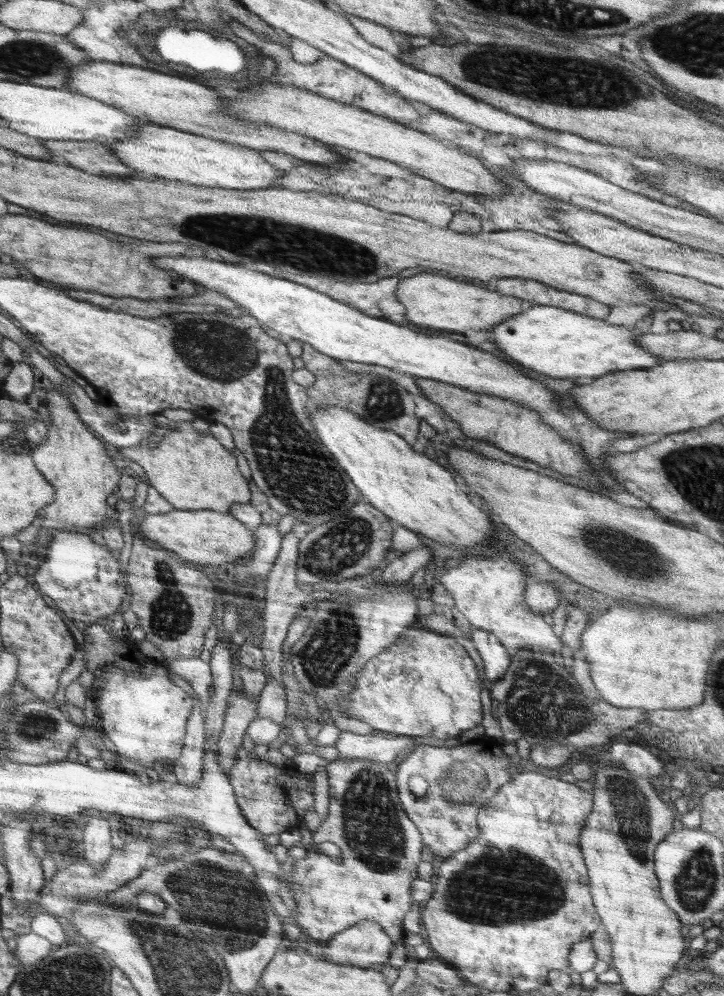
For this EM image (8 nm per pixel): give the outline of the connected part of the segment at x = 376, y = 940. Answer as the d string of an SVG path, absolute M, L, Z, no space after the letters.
M360 920L354 927L321 944L320 953L334 964L380 968L387 963L392 947L392 939L378 922Z

